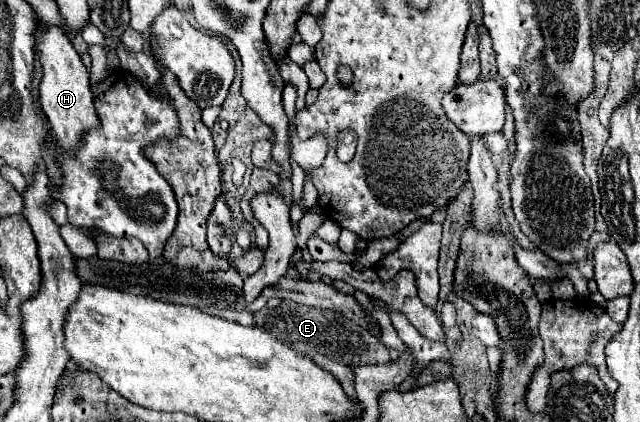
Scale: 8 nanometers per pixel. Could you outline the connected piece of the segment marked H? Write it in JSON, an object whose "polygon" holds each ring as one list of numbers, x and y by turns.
{"polygon":[[37,20,35,30,35,50,39,54,39,64,43,68,41,84,39,84,39,100,41,108,53,128,53,134,65,152,75,152,81,140,81,134,99,126,97,114,93,108,93,94,89,86,89,72,83,66,77,50,71,40,65,36,59,26,41,26]]}

